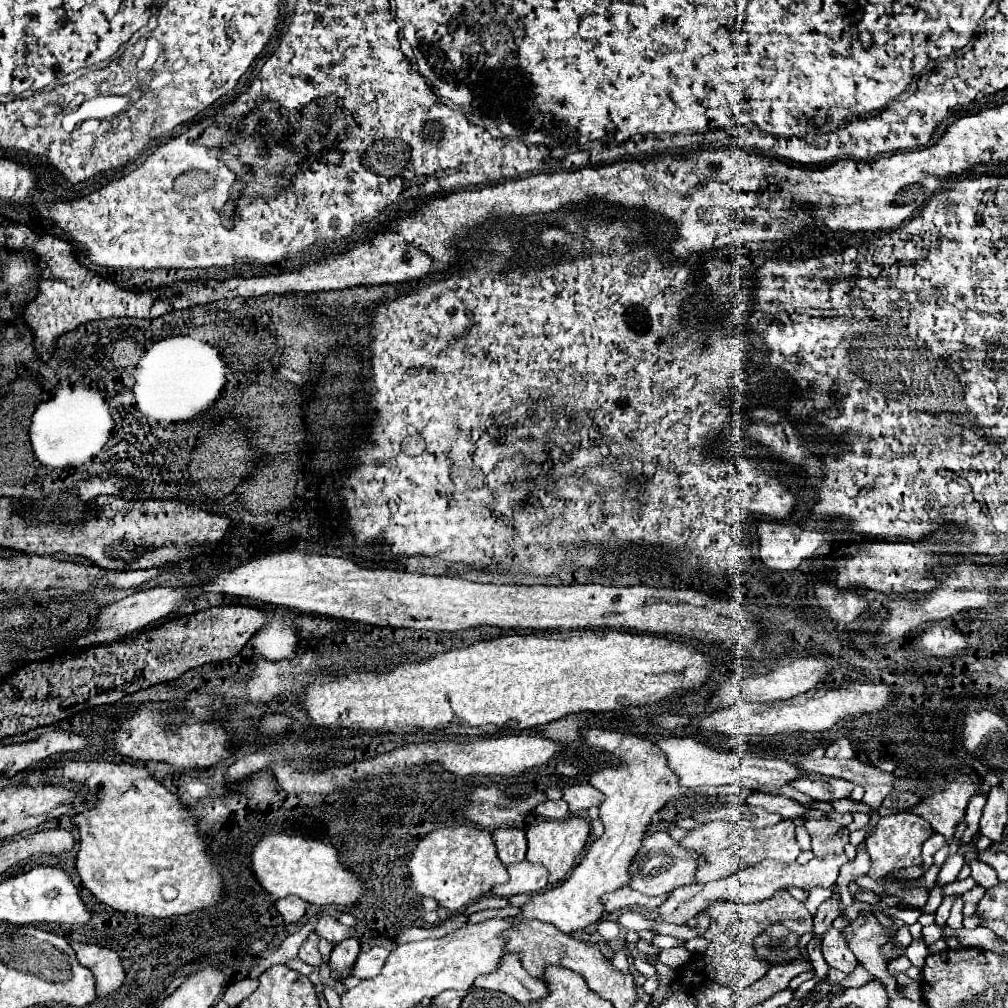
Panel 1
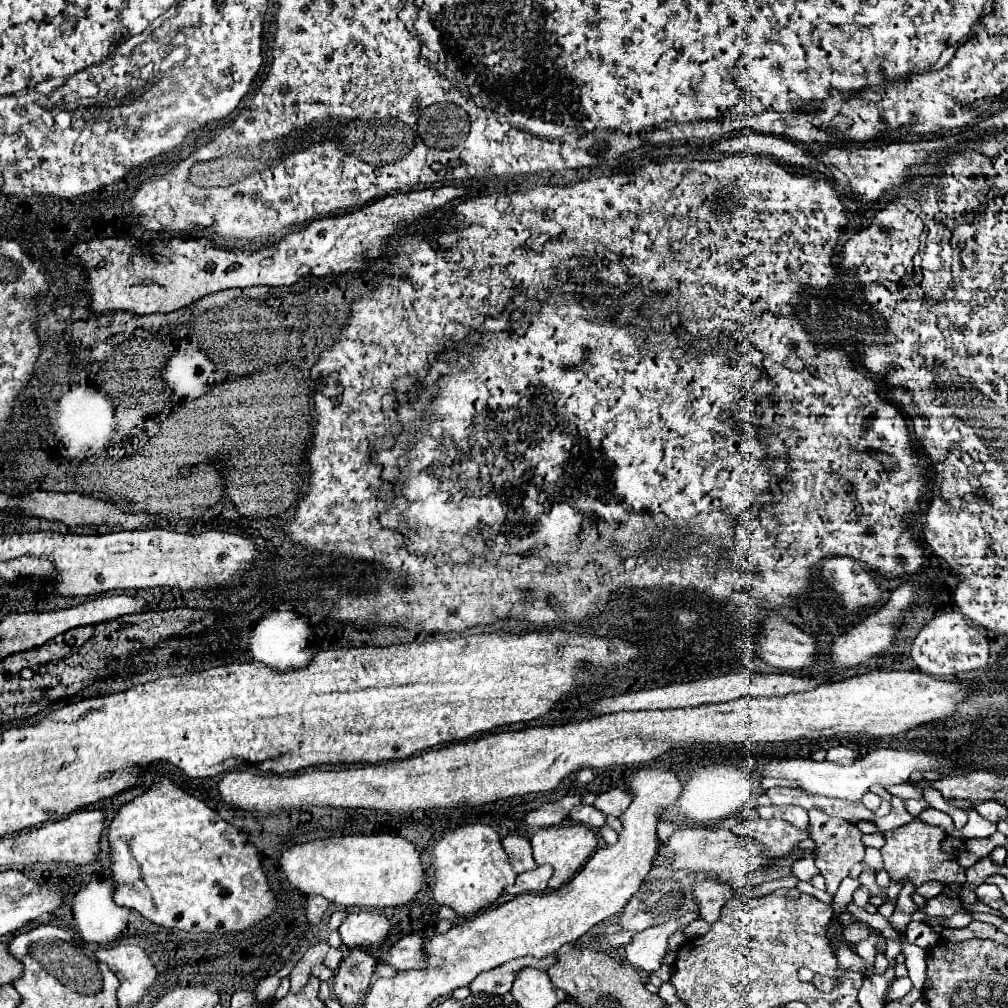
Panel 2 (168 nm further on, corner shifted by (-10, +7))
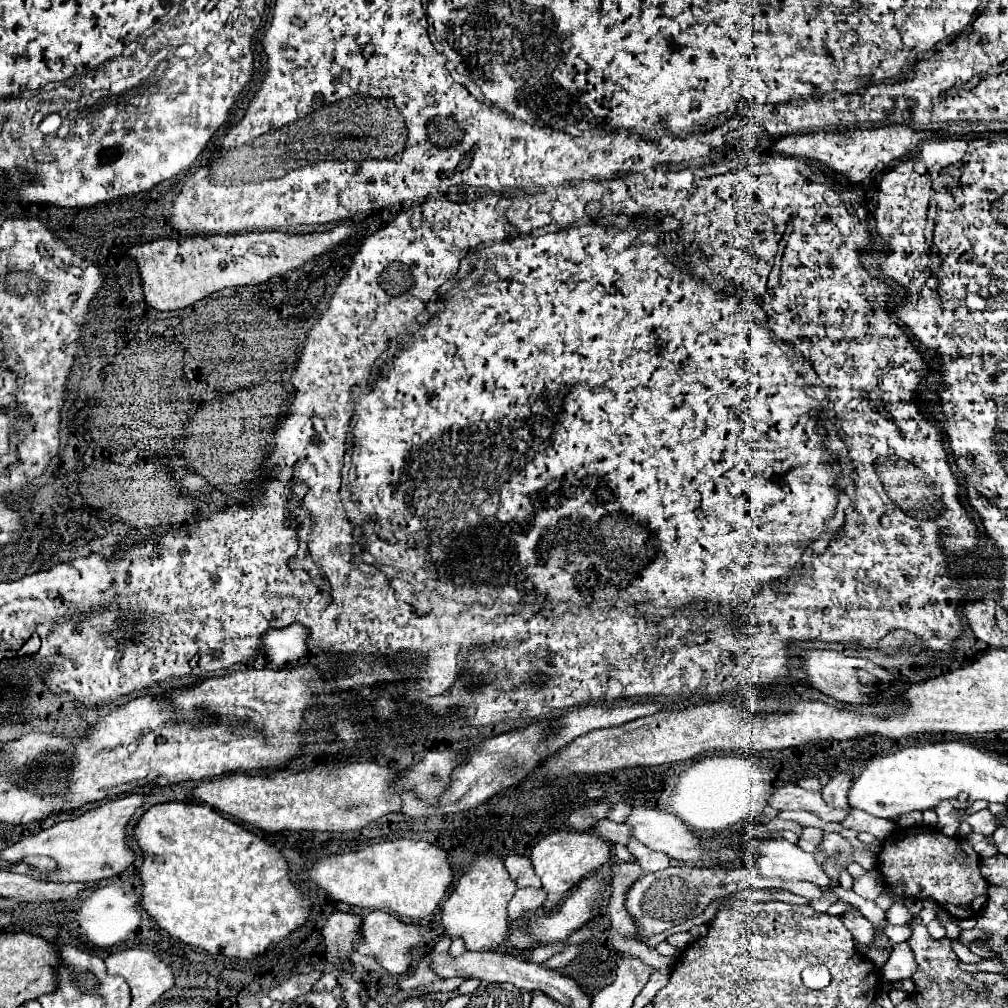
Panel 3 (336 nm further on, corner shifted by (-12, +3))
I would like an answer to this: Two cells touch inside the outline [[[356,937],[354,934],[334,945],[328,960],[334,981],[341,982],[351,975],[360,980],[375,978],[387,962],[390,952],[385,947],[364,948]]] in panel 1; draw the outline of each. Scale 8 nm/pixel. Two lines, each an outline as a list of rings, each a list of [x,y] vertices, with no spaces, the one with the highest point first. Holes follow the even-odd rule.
[[[354,934],[334,945],[328,960],[329,967],[331,967],[331,979],[334,981],[341,982],[352,975],[353,966],[364,948],[364,945],[359,945],[356,937],[357,935]]]
[[[365,947],[359,953],[352,975],[360,980],[377,977],[385,962],[389,958],[390,952],[385,947]]]

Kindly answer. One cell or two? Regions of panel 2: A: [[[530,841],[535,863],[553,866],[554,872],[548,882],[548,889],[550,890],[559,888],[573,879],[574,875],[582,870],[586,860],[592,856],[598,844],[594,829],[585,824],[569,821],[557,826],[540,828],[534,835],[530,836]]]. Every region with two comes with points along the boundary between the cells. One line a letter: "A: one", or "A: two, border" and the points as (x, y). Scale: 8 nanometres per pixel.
A: one

